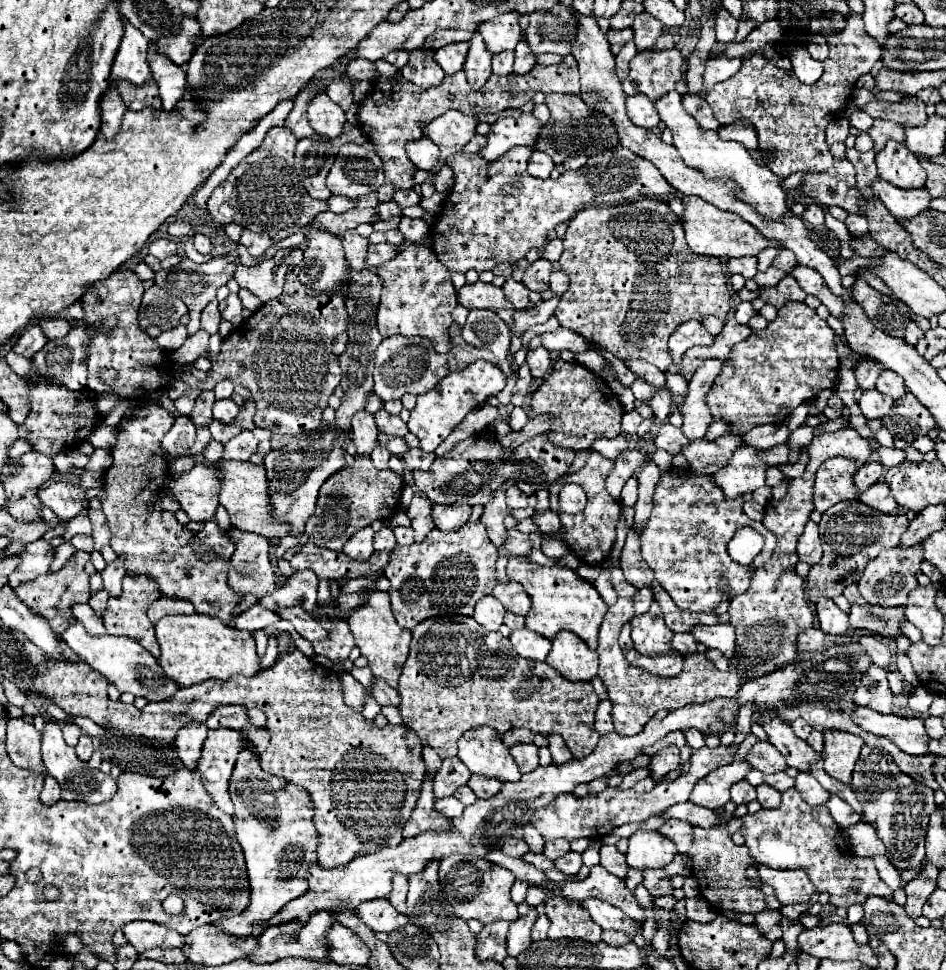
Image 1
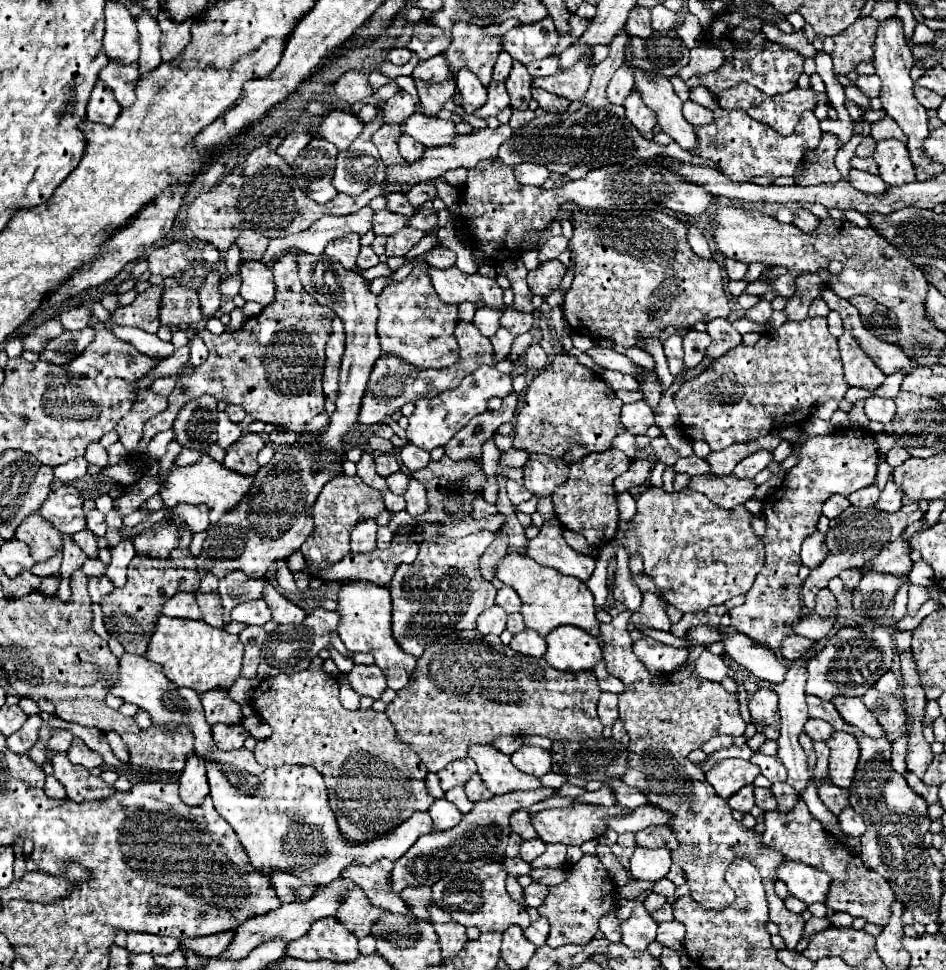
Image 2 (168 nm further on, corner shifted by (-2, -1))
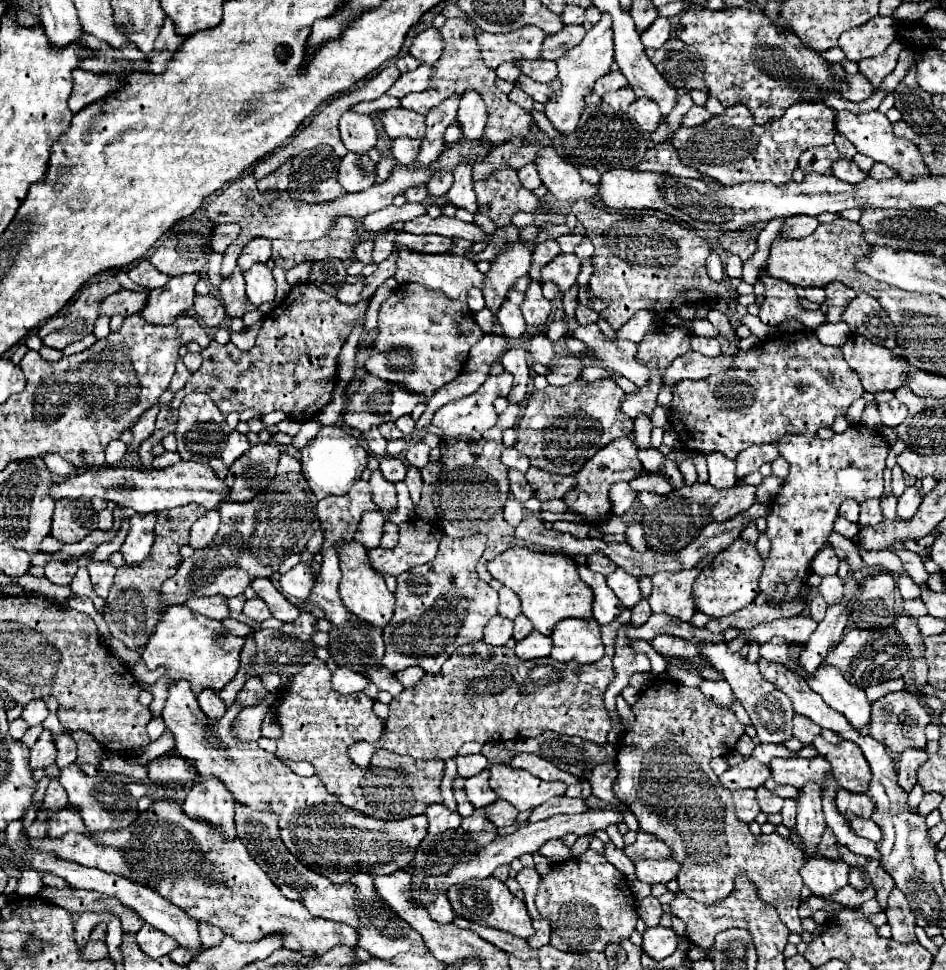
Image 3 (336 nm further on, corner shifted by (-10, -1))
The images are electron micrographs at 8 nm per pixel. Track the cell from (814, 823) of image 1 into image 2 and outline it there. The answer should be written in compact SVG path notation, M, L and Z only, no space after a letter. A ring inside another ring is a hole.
M798 800L798 804L782 814L778 810L764 812L764 834L762 834L764 846L770 846L784 854L786 860L804 862L808 866L814 866L818 870L824 870L832 876L830 890L826 894L826 906L832 910L842 910L856 916L862 916L870 924L886 926L890 918L890 906L896 900L892 886L886 878L882 878L876 870L864 866L860 856L850 854L850 850L838 842L830 832L822 828L822 824L808 812L806 802Z

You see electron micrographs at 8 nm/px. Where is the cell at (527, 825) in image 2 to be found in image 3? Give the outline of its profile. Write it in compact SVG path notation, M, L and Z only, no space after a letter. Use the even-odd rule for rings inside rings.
M498 798L494 804L486 806L486 816L496 826L512 826L518 816L518 810L510 802L504 802Z

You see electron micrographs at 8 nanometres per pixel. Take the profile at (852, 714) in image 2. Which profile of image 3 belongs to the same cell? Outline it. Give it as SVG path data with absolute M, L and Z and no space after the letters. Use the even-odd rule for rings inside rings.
M790 644L788 668L792 672L800 674L806 680L806 684L810 686L810 690L820 694L830 708L844 714L844 718L854 728L866 726L870 722L870 702L868 702L864 690L852 686L836 666L830 666L826 662L822 662L822 666L818 666L814 674L808 674L800 666L802 648L804 648L802 644Z

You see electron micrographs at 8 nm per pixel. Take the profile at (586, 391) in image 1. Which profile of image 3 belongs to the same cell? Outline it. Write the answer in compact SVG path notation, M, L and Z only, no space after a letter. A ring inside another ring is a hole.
M612 380L572 382L562 388L548 386L534 390L518 420L518 440L514 448L526 454L534 468L564 476L576 474L600 446L606 446L612 438L632 434L634 422L620 410L622 398L624 392Z

